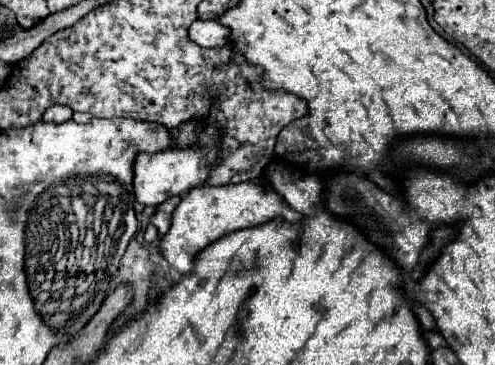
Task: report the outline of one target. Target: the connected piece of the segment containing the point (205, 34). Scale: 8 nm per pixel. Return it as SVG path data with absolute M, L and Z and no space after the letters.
M195 20L189 26L189 38L203 48L221 48L231 42L229 28L217 20Z

